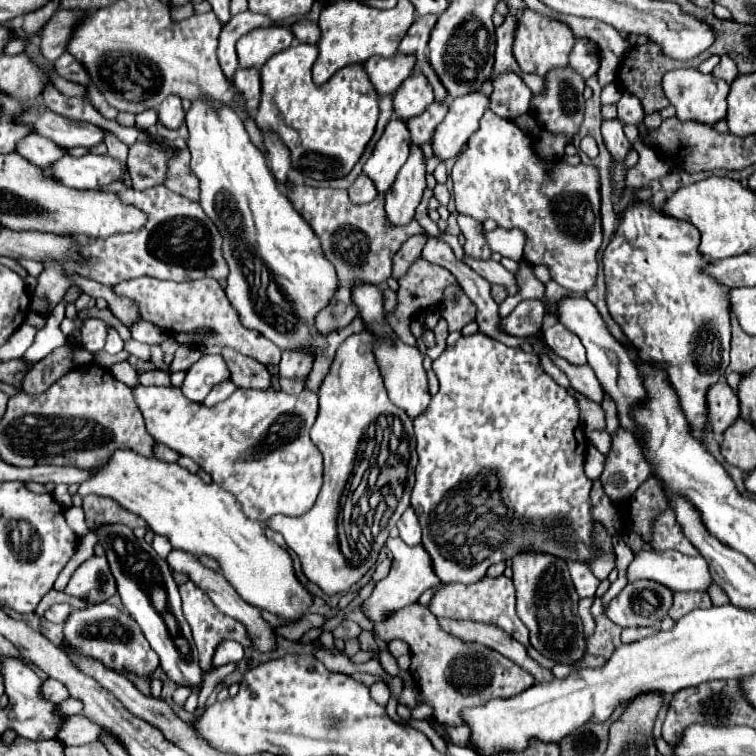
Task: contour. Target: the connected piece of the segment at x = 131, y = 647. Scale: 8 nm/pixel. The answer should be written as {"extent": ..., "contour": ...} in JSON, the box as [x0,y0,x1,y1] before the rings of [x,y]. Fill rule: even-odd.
{"extent":[64,602,156,676],"contour":[[[102,602],[88,606],[84,610],[72,610],[70,618],[64,624],[64,642],[74,650],[102,660],[108,668],[120,672],[122,668],[132,670],[142,676],[150,676],[156,670],[156,652],[146,642],[144,634],[138,630],[138,624],[128,614],[118,608]]]}

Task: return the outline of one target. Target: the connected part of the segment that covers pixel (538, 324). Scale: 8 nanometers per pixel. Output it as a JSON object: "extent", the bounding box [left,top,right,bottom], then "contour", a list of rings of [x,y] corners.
{"extent":[502,300,544,336],"contour":[[[522,300],[510,316],[504,318],[502,330],[514,336],[532,336],[542,330],[542,318],[544,318],[544,302],[542,300]]]}

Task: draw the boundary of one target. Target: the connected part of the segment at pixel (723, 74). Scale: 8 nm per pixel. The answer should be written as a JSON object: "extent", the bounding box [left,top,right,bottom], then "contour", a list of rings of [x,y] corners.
{"extent":[712,58,738,84],"contour":[[[722,58],[720,64],[712,70],[712,74],[714,74],[716,78],[722,78],[722,80],[726,80],[728,84],[732,84],[732,82],[738,78],[738,68],[736,68],[734,60],[730,60],[730,58]]]}

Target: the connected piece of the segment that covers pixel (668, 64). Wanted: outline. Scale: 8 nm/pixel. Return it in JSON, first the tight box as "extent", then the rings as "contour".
{"extent":[620,42,696,114],"contour":[[[646,42],[642,46],[632,48],[630,56],[624,58],[620,80],[622,86],[636,94],[646,110],[646,114],[652,114],[660,108],[666,108],[670,102],[666,102],[666,96],[662,94],[662,76],[668,70],[674,68],[692,68],[696,62],[674,62],[672,58],[666,58],[660,50],[660,46],[654,46],[654,42]]]}

